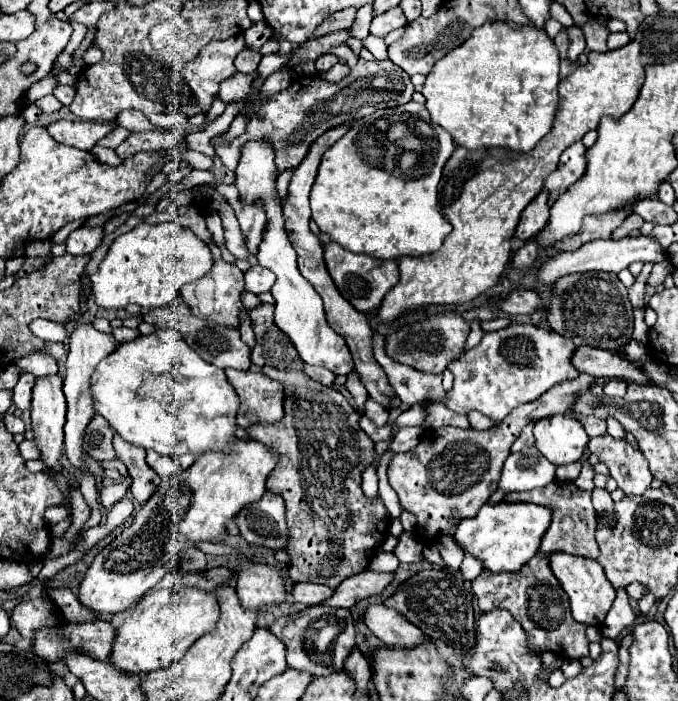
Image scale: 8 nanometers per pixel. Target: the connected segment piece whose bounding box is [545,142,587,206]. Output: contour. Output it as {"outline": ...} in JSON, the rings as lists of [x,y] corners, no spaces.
{"outline":[[[575,142],[561,154],[557,170],[545,180],[545,190],[549,192],[549,200],[547,200],[549,206],[553,206],[555,200],[585,174],[587,168],[585,152],[587,148],[583,146],[583,142]]]}

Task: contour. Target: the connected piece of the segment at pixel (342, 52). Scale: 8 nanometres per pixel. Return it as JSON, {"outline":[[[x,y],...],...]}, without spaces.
{"outline":[[[335,46],[335,48],[331,48],[329,50],[331,54],[335,54],[335,56],[339,56],[339,58],[343,58],[349,66],[353,66],[355,64],[355,60],[359,60],[359,56],[355,56],[353,52],[351,52],[351,48],[347,48],[347,46]]]}

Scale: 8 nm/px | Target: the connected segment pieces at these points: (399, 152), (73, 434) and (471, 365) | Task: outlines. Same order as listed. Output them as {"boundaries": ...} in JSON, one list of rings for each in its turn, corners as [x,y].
{"boundaries":[[[[407,102],[403,106],[395,106],[395,108],[387,108],[387,110],[375,110],[375,114],[363,116],[359,120],[355,120],[351,124],[351,128],[347,130],[347,134],[343,138],[339,138],[321,158],[321,166],[311,190],[311,212],[313,212],[313,220],[317,222],[321,232],[327,232],[331,236],[333,242],[341,244],[345,250],[351,252],[359,252],[359,254],[371,254],[373,258],[379,260],[397,260],[401,256],[423,256],[423,254],[431,254],[435,250],[441,248],[443,240],[451,234],[451,224],[441,216],[441,212],[437,210],[437,184],[441,178],[441,170],[443,170],[443,162],[447,162],[447,158],[451,156],[451,150],[455,150],[455,142],[451,138],[451,134],[447,134],[447,130],[443,130],[441,126],[431,122],[431,116],[425,108],[425,104],[417,104],[417,102]]],[[[91,322],[87,324],[73,324],[71,334],[69,334],[69,350],[67,350],[67,374],[63,380],[63,392],[67,398],[67,422],[65,422],[65,454],[69,458],[71,464],[75,464],[77,468],[83,468],[83,434],[87,428],[89,418],[95,414],[95,408],[91,406],[91,394],[87,394],[87,386],[89,386],[89,378],[95,372],[95,366],[109,356],[113,350],[117,348],[117,340],[111,334],[103,334],[99,330],[95,330],[95,326]]],[[[513,324],[497,332],[487,332],[463,358],[451,362],[449,370],[455,374],[455,384],[445,394],[445,406],[455,414],[477,410],[495,422],[503,422],[515,406],[533,402],[551,386],[579,376],[571,366],[571,350],[575,350],[571,340],[531,324]]]]}

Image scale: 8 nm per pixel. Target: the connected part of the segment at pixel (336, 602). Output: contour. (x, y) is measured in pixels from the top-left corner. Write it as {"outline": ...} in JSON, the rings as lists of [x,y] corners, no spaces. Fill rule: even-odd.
{"outline":[[[365,570],[361,574],[347,578],[347,582],[343,582],[343,586],[339,586],[339,590],[335,590],[335,594],[323,604],[333,608],[351,608],[359,600],[381,594],[391,582],[393,582],[393,574]]]}

